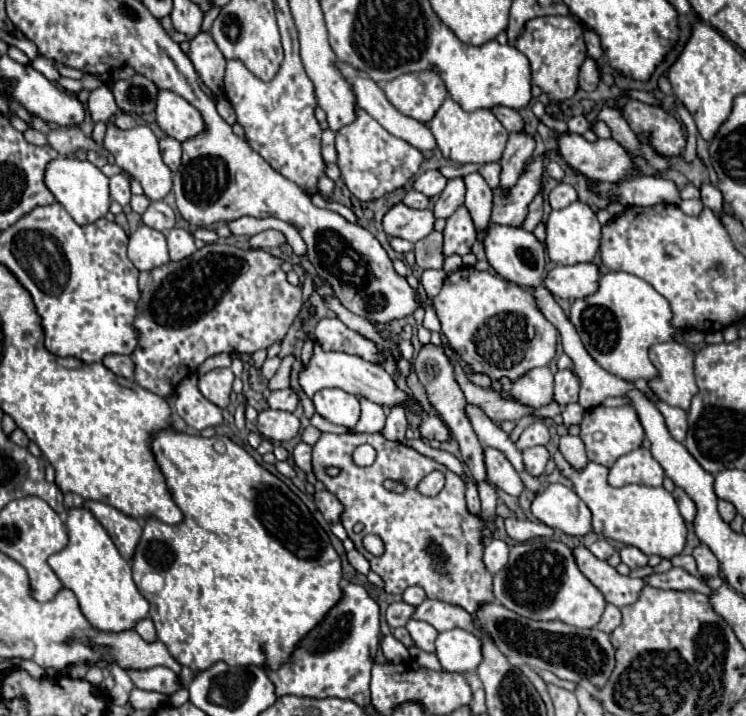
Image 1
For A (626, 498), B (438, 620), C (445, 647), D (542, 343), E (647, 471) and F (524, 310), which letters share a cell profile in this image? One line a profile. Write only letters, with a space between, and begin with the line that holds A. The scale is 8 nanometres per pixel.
A
B
C
D F
E

